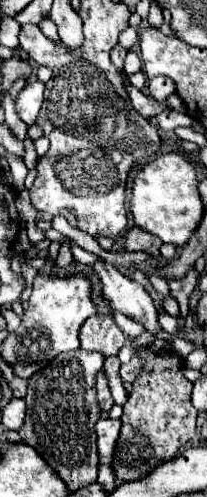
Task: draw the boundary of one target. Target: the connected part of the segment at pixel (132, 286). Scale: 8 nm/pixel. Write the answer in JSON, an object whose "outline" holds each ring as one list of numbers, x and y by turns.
{"outline":[[98,261,92,267,104,285,104,299,112,305,112,309,144,325,146,333,156,337,162,327,158,323,156,307,148,291,138,281,122,275,114,265,106,261]]}

